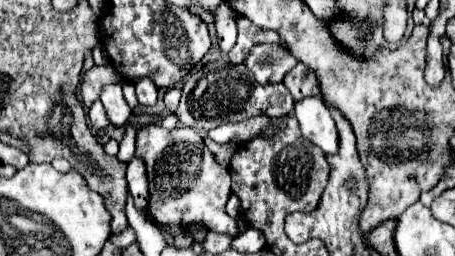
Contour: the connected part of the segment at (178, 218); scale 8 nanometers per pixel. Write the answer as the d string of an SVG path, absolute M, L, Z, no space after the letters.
M146 124L136 134L136 156L144 160L148 174L148 212L162 226L176 226L186 230L194 224L202 224L206 230L236 236L236 220L224 210L230 198L230 172L220 166L212 152L206 148L202 136L192 130L178 126L166 130L160 124Z

